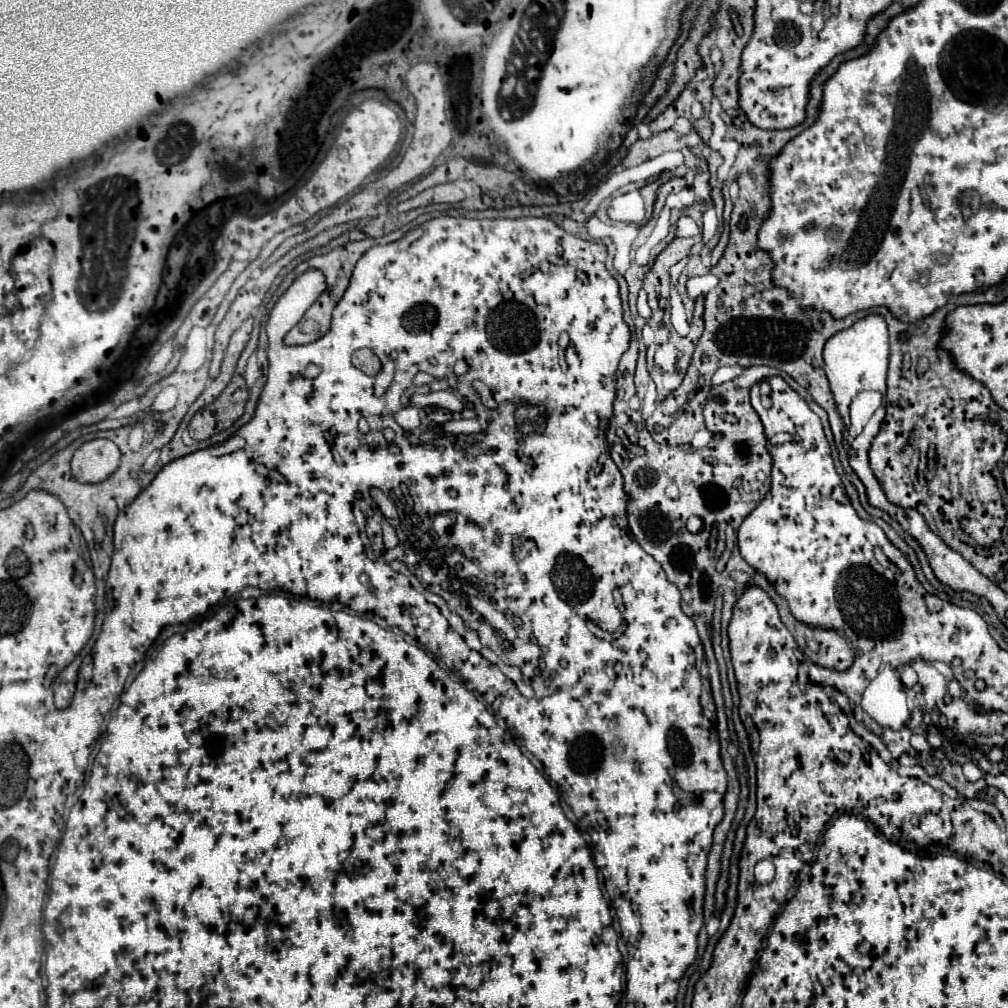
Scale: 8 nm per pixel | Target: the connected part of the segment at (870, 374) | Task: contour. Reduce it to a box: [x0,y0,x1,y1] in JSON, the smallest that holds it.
[823,315,889,423]

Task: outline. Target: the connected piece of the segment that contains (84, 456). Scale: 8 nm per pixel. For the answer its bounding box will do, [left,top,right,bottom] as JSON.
[71,439,119,483]

